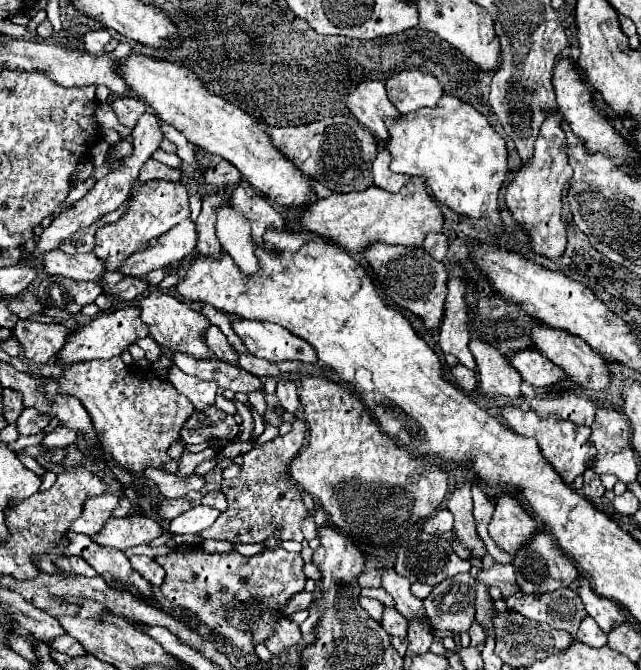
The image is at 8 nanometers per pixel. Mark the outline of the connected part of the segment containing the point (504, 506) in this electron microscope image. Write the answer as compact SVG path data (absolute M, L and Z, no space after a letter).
M505 491L495 503L495 511L489 523L489 535L493 541L503 551L515 555L519 545L525 545L535 529L537 521L521 507L511 491Z

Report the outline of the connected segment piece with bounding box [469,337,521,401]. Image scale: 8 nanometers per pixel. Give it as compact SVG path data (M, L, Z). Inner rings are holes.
M471 337L469 349L479 369L479 389L485 397L507 397L509 401L521 397L521 375L495 347Z

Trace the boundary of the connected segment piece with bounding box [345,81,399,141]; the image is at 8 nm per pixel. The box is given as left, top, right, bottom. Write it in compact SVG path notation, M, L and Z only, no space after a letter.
M361 81L357 87L349 93L345 101L351 115L365 125L375 137L381 141L387 141L387 129L383 123L383 117L391 115L397 117L395 105L385 95L385 83L383 81Z

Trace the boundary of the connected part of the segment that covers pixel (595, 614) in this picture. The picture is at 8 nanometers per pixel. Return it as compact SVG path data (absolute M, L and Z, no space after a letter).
M579 577L579 589L577 589L579 597L585 603L587 613L597 621L597 625L601 625L601 629L605 629L605 633L609 633L609 629L617 623L623 621L625 617L621 617L621 607L605 597L599 597L597 593L593 593L593 587L589 583L589 579Z

